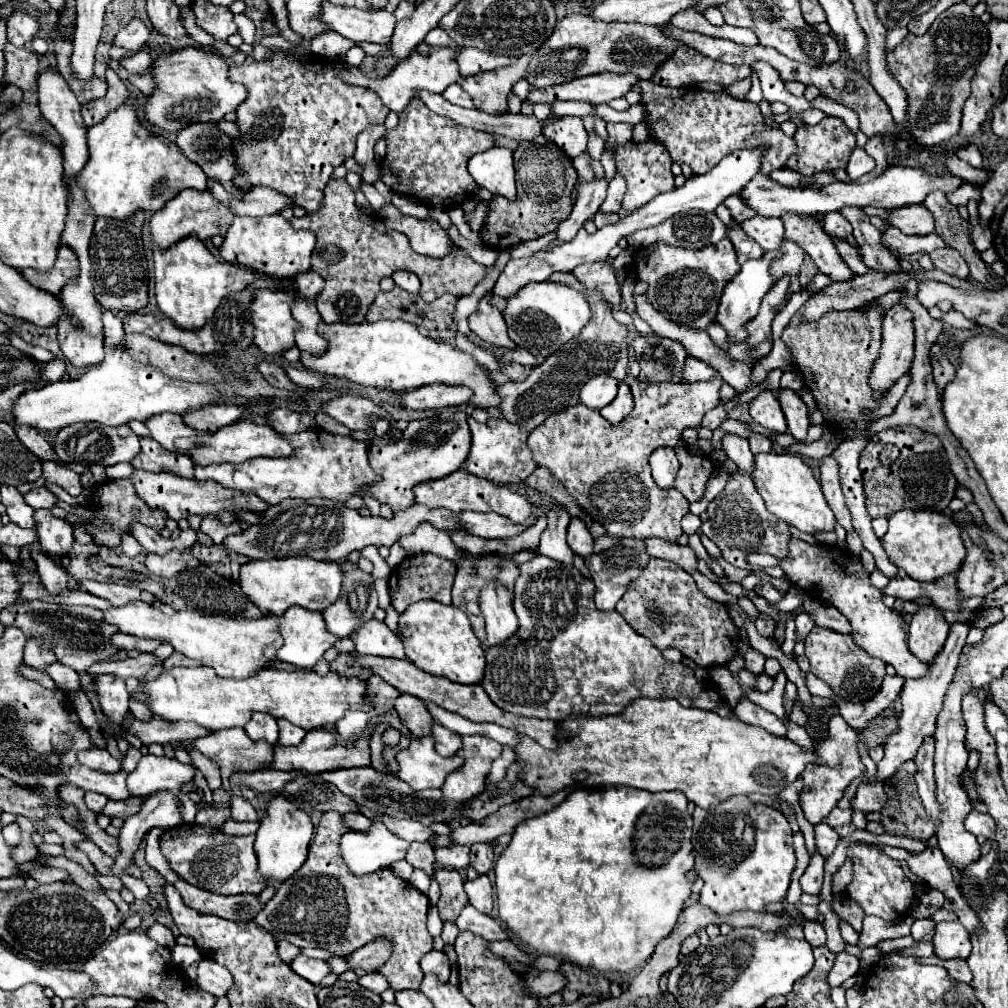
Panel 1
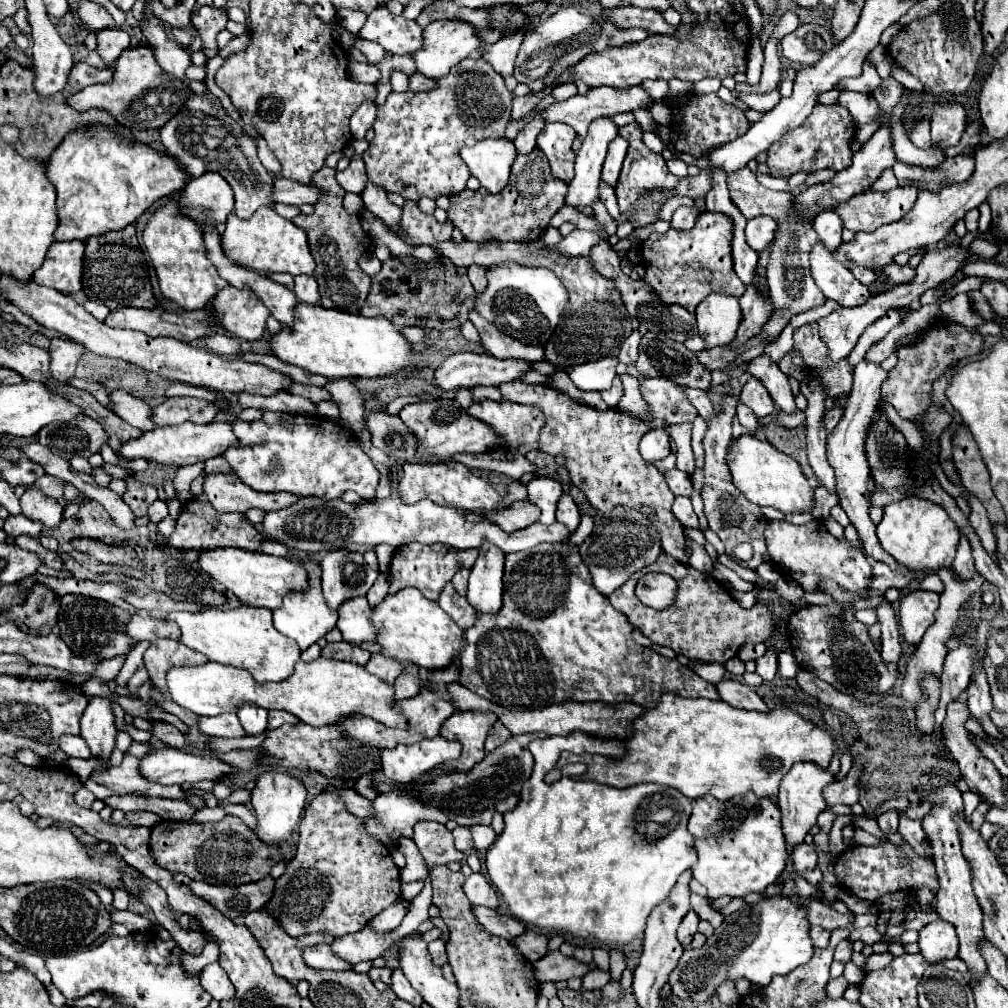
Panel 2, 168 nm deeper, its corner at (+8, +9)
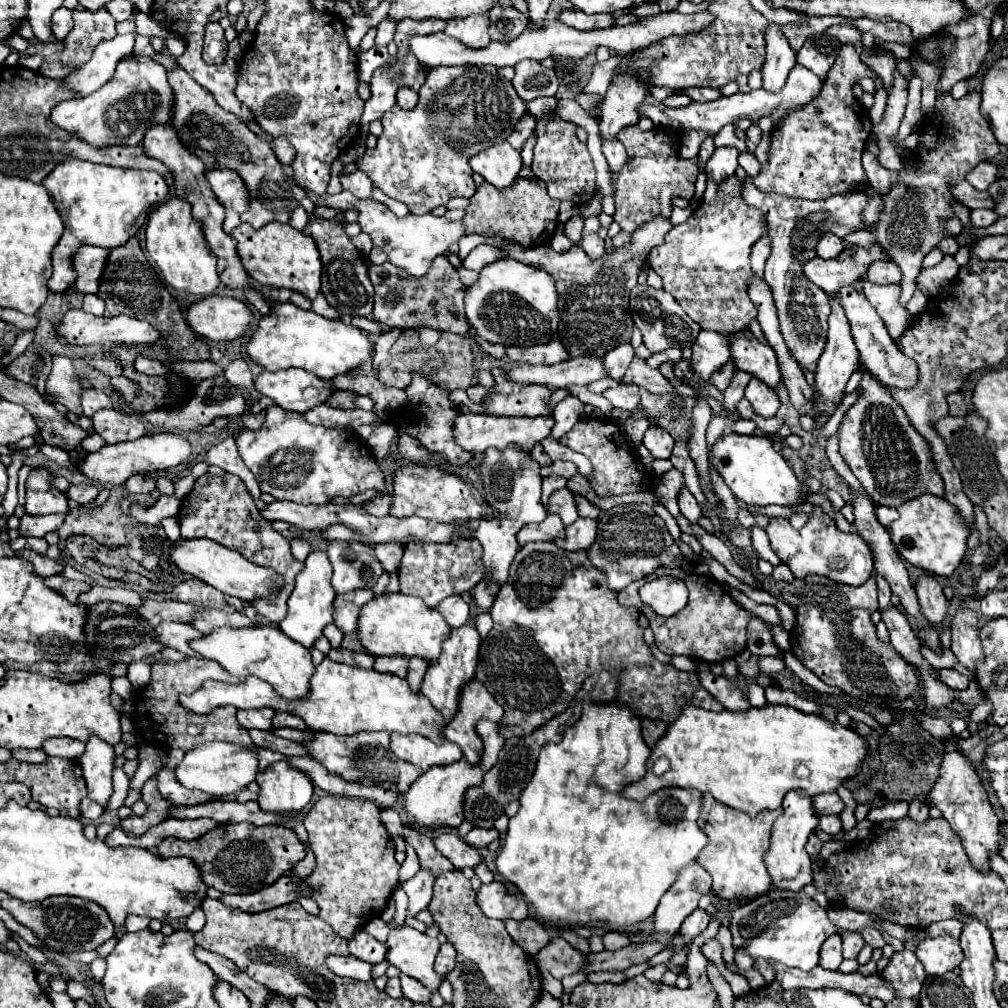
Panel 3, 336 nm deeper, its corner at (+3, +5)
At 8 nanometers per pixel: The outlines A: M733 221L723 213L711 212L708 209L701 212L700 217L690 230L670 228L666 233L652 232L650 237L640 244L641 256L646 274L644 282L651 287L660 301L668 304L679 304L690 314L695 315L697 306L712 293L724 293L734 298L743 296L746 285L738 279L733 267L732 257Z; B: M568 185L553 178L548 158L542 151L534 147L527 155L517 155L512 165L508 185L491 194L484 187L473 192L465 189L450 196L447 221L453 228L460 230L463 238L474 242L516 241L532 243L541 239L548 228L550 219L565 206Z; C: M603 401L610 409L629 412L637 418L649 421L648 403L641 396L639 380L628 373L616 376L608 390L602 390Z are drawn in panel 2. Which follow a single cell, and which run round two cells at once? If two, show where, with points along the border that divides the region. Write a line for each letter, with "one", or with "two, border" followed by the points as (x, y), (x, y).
A: one
B: one
C: two, border (620, 376), (622, 394), (615, 406), (616, 408)

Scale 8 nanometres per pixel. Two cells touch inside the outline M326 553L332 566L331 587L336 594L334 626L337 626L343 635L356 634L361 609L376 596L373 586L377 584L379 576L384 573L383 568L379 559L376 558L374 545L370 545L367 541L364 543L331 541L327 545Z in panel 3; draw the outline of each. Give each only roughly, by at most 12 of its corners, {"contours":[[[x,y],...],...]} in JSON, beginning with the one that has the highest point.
{"contours":[[[331,541],[336,596],[373,589],[384,573],[374,545]],[[373,589],[340,594],[334,600],[334,626],[356,634],[361,609]]]}

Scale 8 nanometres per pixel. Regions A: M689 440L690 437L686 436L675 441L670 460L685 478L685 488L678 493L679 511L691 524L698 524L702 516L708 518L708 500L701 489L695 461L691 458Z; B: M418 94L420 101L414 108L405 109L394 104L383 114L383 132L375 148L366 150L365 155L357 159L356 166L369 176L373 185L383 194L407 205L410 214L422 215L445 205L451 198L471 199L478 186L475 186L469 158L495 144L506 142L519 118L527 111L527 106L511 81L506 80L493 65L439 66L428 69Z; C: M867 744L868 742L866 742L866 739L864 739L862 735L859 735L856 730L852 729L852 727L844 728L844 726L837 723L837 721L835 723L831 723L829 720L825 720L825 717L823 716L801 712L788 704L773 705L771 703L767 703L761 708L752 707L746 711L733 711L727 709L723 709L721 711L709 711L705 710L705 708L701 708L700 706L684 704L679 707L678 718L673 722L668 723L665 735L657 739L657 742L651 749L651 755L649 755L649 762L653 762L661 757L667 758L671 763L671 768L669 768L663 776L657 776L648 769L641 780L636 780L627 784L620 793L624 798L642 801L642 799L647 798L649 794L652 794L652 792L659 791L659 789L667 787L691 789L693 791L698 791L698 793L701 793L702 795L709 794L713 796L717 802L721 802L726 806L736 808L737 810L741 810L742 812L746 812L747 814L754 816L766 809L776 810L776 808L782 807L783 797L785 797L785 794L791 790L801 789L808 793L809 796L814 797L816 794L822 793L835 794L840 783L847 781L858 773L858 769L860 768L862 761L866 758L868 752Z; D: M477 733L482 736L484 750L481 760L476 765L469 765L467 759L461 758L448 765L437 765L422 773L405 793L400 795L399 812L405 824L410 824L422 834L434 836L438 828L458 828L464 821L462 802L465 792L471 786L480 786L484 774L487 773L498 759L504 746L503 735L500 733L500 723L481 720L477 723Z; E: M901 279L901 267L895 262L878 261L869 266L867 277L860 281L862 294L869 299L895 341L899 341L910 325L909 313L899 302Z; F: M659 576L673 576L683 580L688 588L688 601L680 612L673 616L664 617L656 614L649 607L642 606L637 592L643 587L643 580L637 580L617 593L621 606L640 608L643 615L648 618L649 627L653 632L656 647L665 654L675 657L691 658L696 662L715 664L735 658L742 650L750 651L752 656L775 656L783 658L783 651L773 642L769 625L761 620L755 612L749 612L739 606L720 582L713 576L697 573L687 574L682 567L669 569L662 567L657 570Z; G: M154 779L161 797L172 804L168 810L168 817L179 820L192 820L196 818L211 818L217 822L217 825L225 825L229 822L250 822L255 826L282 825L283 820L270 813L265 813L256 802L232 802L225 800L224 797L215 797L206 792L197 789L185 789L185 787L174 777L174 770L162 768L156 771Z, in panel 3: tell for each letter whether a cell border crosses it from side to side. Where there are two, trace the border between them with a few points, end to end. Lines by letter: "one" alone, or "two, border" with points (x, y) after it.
A: two, border (684, 488), (696, 499), (702, 515)
B: one
C: one
D: one
E: two, border (867, 277), (876, 283), (899, 285)
F: two, border (759, 618), (753, 617), (747, 623), (746, 647)
G: two, border (216, 798), (208, 798), (201, 803), (192, 805), (172, 805)

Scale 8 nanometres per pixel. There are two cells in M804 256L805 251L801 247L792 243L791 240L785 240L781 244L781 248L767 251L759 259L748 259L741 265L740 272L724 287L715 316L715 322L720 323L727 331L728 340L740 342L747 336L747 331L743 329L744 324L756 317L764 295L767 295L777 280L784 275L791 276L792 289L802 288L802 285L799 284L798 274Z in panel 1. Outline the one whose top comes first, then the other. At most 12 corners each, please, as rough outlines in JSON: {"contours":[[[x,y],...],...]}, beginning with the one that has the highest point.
{"contours":[[[785,240],[783,256],[771,265],[777,280],[791,276],[792,289],[802,288],[798,274],[805,251]],[[781,248],[748,259],[724,287],[715,322],[728,340],[747,336],[777,278]]]}

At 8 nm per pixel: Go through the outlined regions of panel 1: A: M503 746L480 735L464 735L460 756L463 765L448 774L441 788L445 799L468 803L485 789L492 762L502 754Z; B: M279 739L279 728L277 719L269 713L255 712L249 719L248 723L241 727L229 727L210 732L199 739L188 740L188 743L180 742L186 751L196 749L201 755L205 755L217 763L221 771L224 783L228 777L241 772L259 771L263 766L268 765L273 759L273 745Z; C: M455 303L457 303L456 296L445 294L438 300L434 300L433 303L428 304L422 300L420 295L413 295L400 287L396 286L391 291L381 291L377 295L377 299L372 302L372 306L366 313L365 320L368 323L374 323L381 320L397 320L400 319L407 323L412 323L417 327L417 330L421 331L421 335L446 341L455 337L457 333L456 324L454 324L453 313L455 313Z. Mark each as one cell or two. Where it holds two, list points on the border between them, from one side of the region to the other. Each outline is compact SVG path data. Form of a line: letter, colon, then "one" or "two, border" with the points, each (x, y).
A: one
B: two, border (243, 727), (243, 730), (253, 740), (264, 740), (272, 745)
C: one

